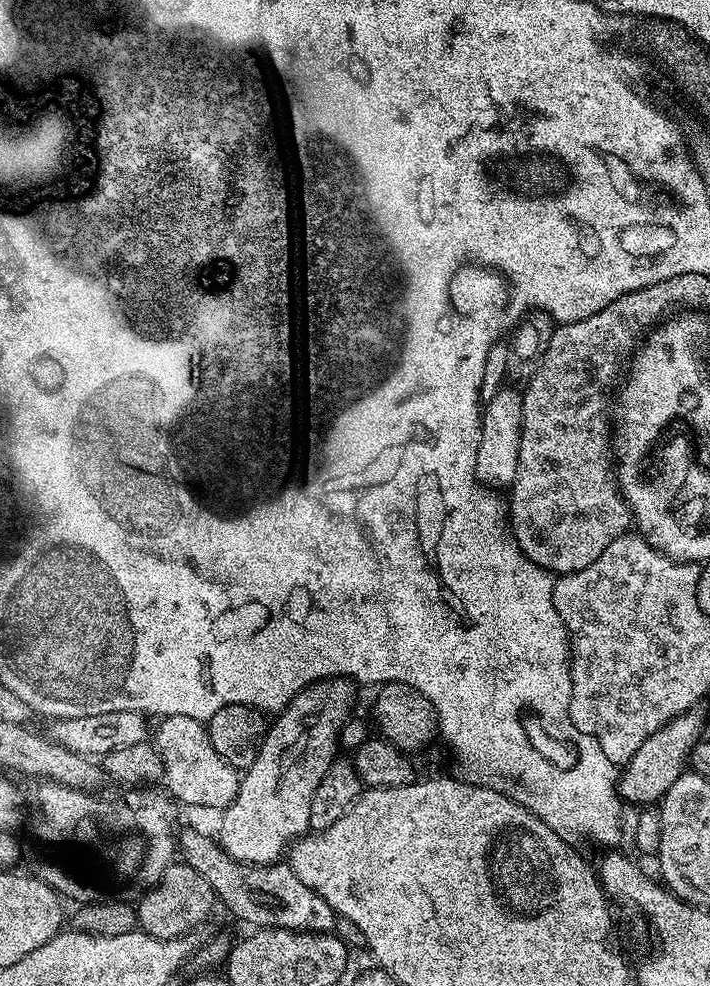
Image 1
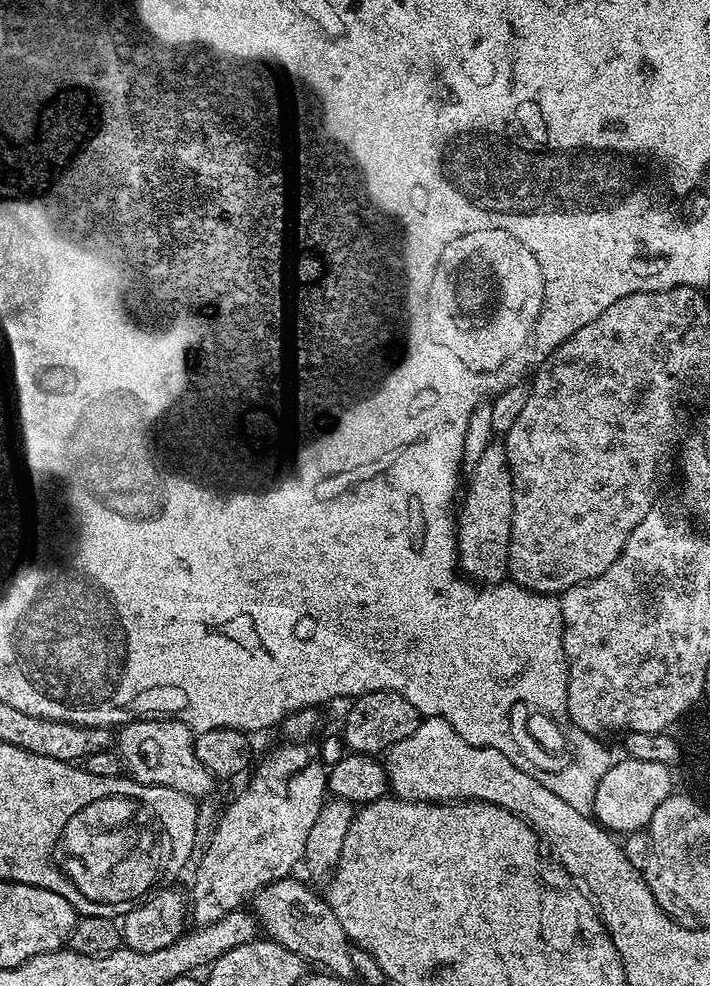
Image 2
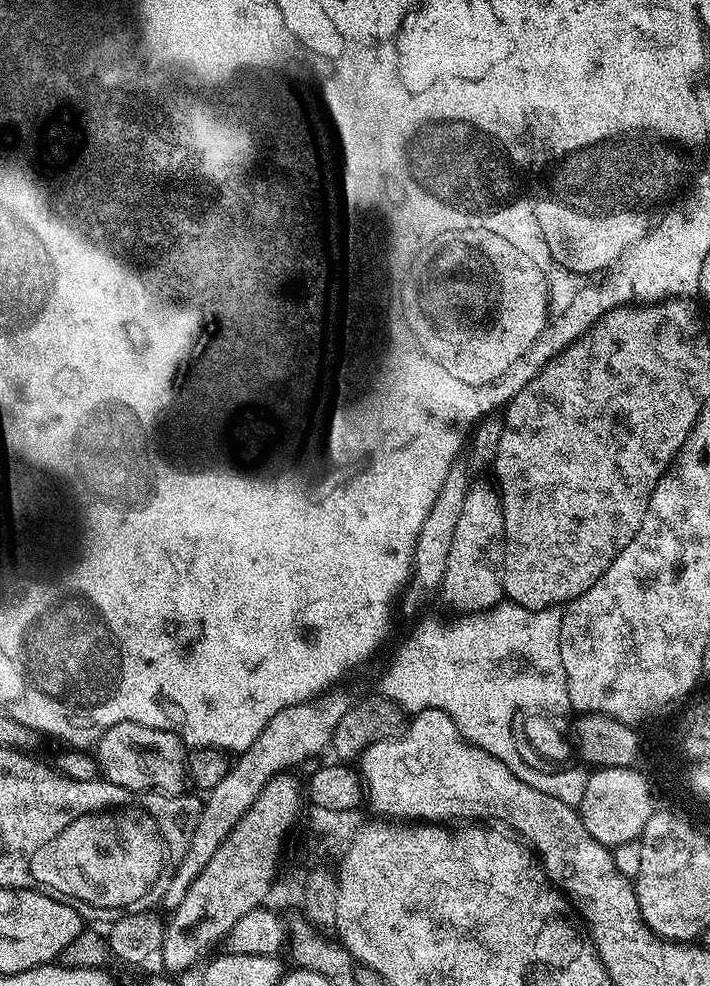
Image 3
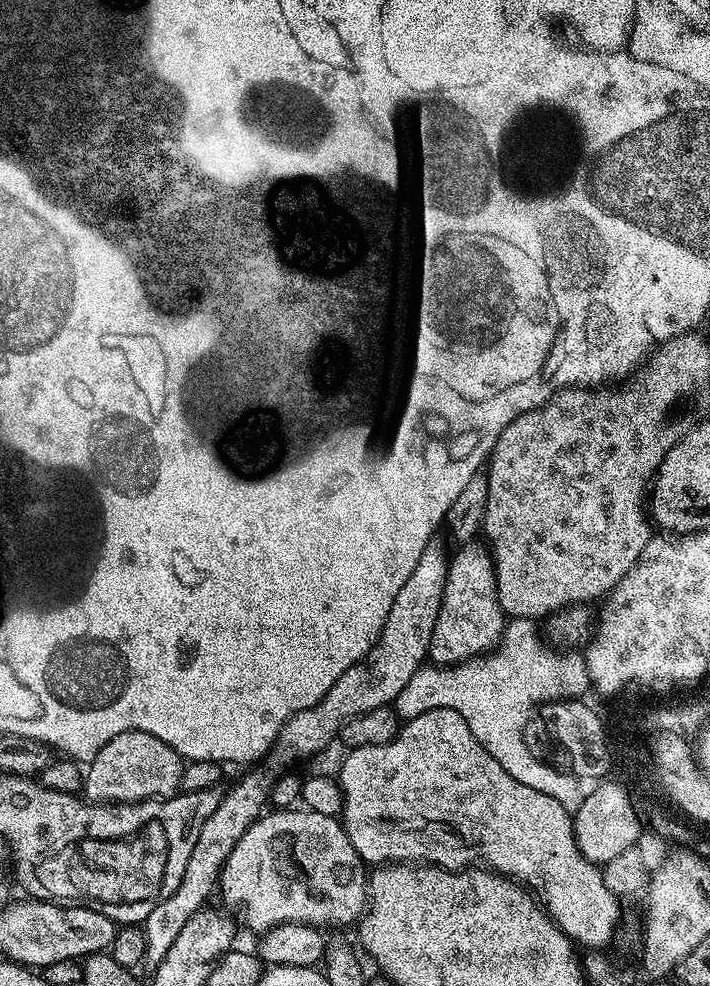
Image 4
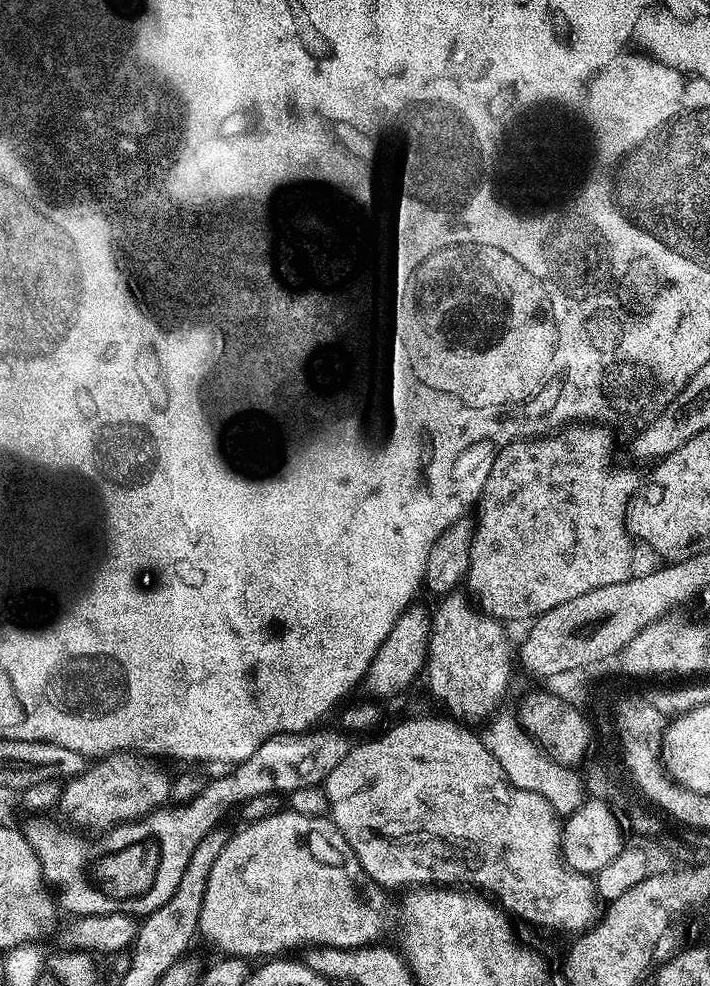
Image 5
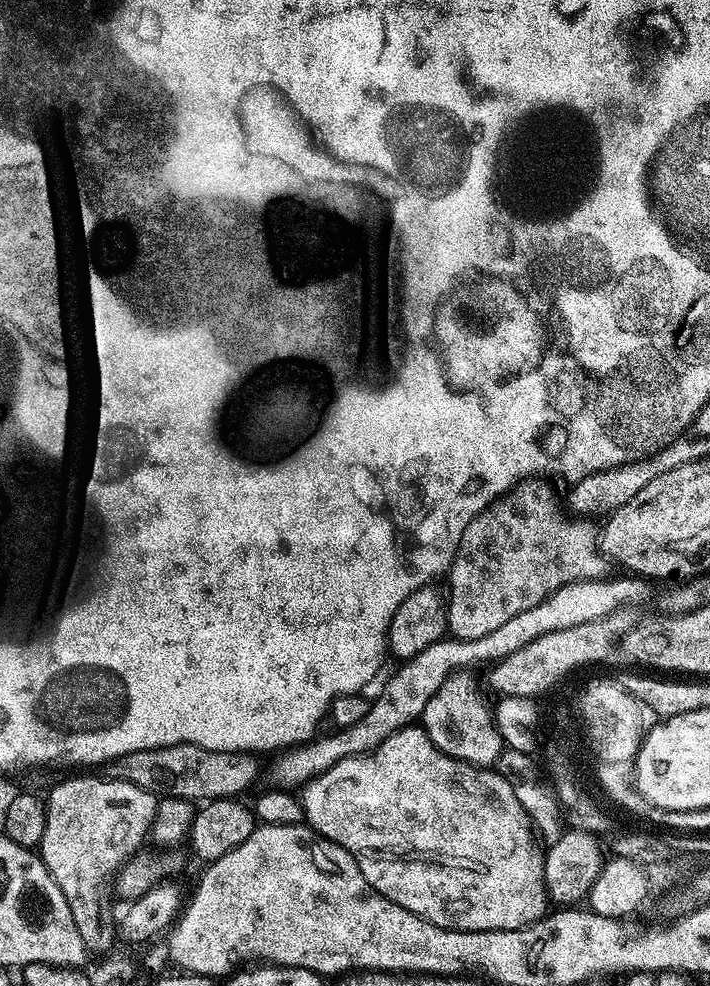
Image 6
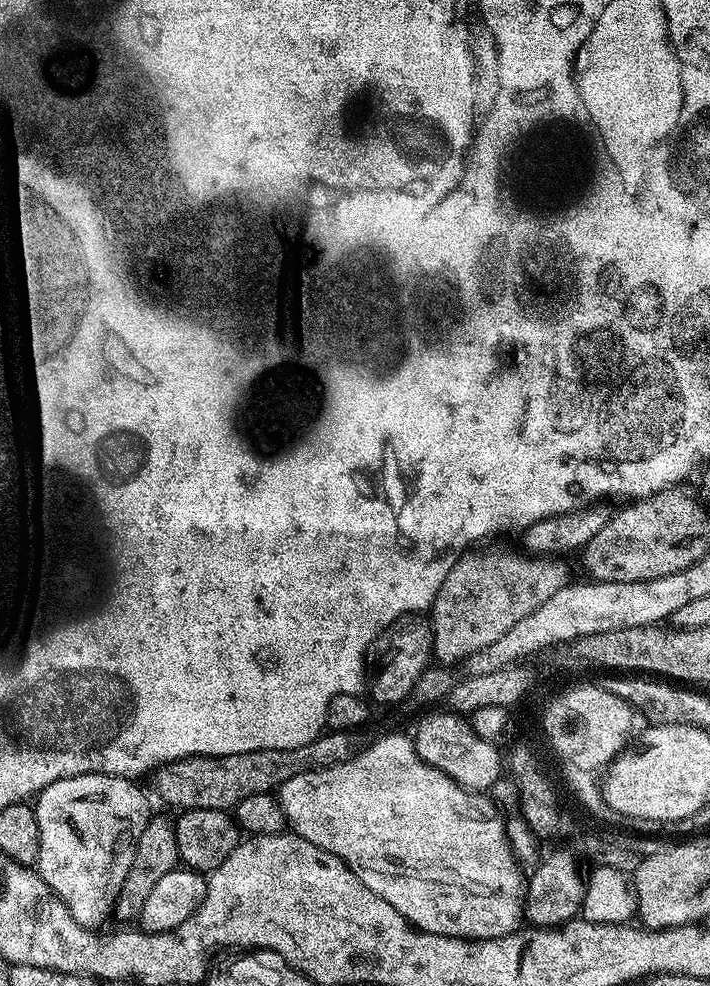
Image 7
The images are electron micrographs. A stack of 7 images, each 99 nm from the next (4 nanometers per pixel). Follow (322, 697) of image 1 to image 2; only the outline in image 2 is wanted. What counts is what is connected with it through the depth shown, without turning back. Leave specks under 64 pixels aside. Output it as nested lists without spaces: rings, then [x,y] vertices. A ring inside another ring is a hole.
[[[288,742],[285,745],[261,762],[248,789],[221,814],[212,832],[212,841],[196,868],[196,881],[190,889],[190,920],[193,925],[213,924],[226,913],[247,905],[261,888],[291,877],[294,862],[304,855],[306,838],[310,838],[310,830],[329,795],[328,774],[325,765],[314,762],[313,749],[311,752],[307,743]]]

